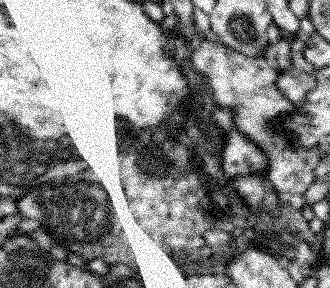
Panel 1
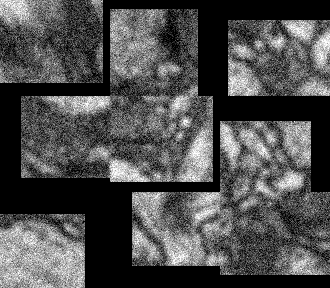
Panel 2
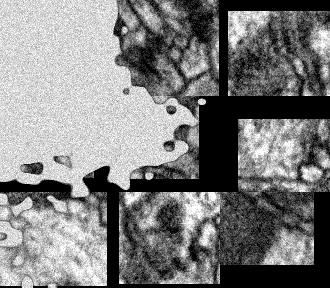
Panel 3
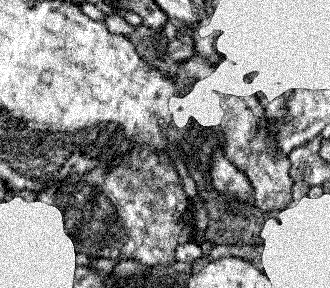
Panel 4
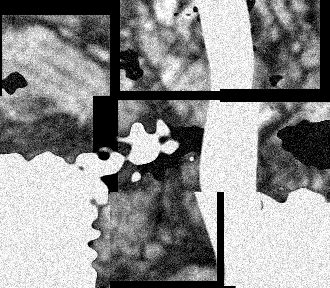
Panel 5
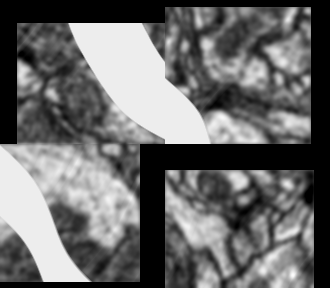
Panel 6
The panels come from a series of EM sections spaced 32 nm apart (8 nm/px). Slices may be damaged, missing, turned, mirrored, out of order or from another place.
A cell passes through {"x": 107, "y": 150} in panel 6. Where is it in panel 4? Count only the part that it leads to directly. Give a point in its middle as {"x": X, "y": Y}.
{"x": 116, "y": 25}

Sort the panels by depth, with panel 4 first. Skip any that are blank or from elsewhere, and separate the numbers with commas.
4, 2, 1, 5, 3, 6

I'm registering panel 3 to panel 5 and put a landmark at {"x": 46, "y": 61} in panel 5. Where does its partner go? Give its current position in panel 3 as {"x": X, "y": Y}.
{"x": 70, "y": 236}

